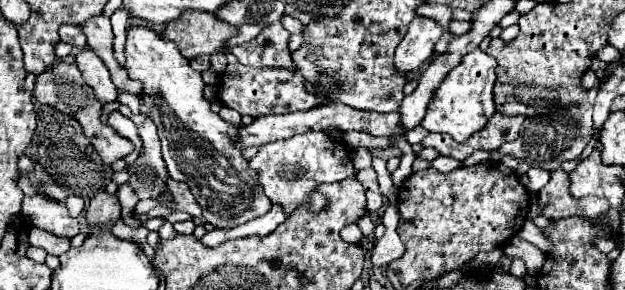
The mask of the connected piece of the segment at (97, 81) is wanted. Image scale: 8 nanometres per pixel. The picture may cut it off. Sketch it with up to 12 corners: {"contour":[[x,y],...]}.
{"contour":[[93,51],[75,63],[97,101],[111,103],[119,91],[105,63]]}

